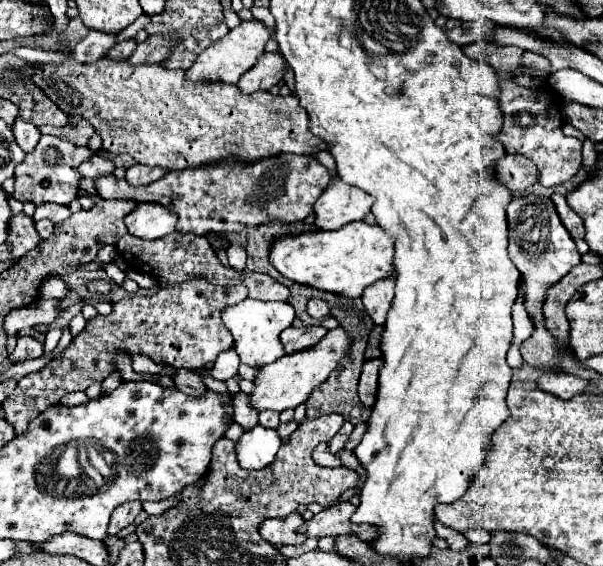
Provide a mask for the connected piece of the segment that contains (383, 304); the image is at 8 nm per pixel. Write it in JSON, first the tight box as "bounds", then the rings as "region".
{"bounds":[363,275,395,325],"region":[[[395,275],[387,277],[385,281],[377,281],[377,285],[371,285],[369,289],[365,289],[363,293],[363,305],[365,305],[365,313],[369,315],[369,319],[375,325],[383,325],[387,311],[391,307],[393,301],[393,287],[395,287]]]}

